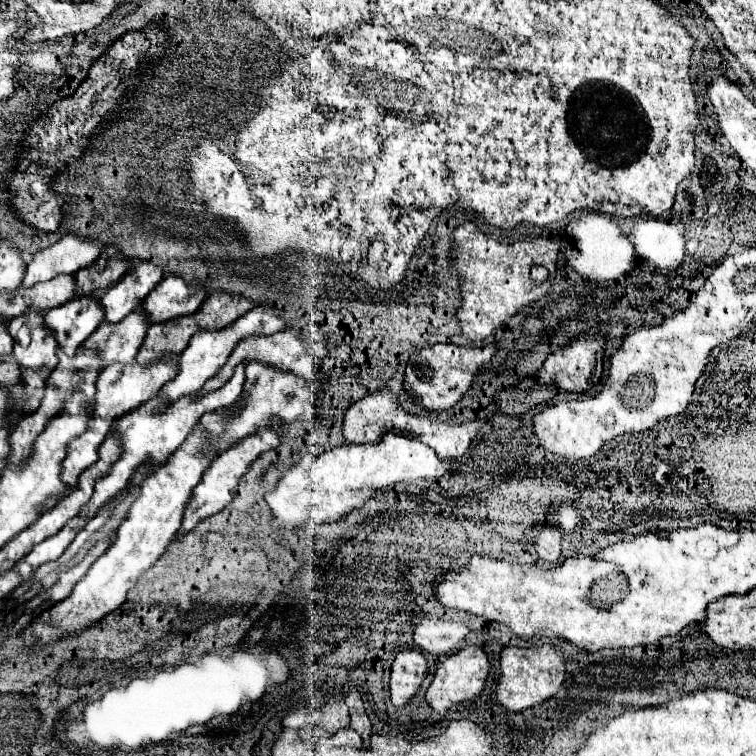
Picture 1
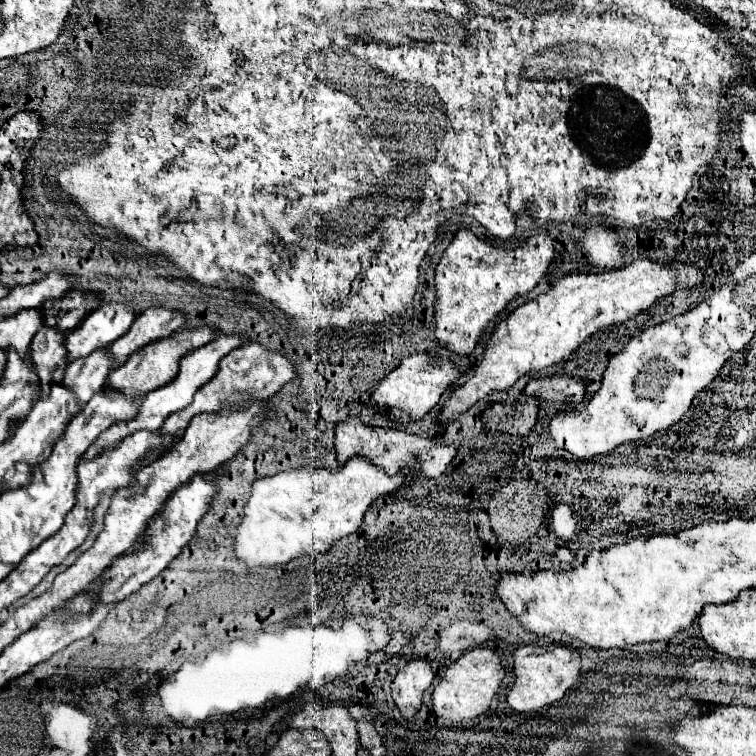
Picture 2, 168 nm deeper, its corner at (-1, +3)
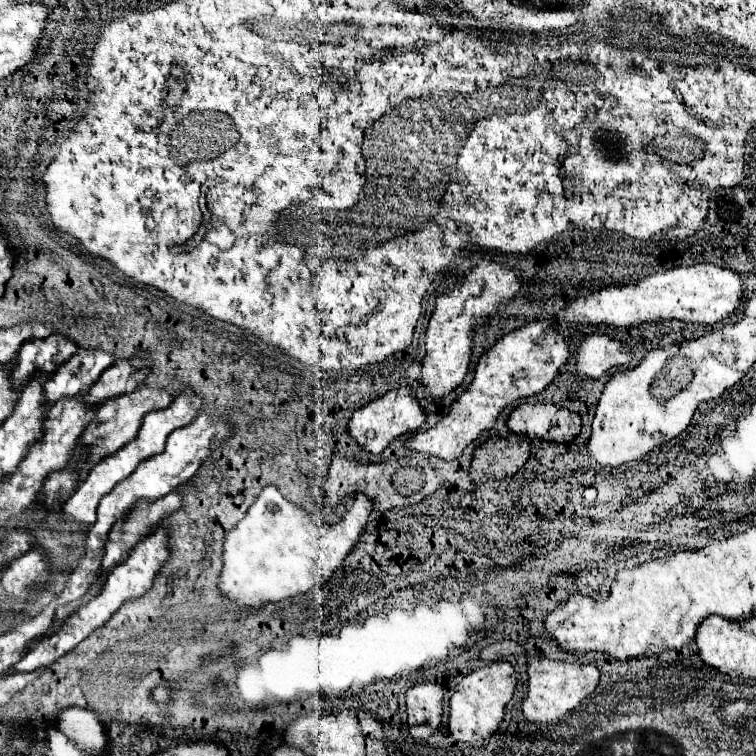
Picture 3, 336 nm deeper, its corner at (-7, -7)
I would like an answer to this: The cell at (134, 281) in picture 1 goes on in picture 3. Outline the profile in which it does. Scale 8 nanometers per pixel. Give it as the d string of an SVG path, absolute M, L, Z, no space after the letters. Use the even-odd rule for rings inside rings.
M80 350L72 360L60 364L60 368L54 370L54 374L48 376L44 382L44 392L48 392L48 400L52 404L60 400L62 396L74 396L78 392L86 392L116 360L114 352L102 352L102 350Z

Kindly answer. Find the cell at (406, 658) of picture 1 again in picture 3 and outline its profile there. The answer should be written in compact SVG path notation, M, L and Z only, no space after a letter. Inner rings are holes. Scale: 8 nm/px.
M418 682L406 692L408 728L412 738L428 738L438 732L442 720L444 688L434 682Z

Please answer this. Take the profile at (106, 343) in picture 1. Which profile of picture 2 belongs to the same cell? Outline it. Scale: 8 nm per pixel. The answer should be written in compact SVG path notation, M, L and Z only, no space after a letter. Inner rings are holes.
M100 348L94 354L90 354L88 358L74 360L66 368L62 386L66 386L68 390L72 390L76 394L80 406L86 406L86 402L98 390L102 390L102 384L114 366L116 364L112 362L108 348Z

